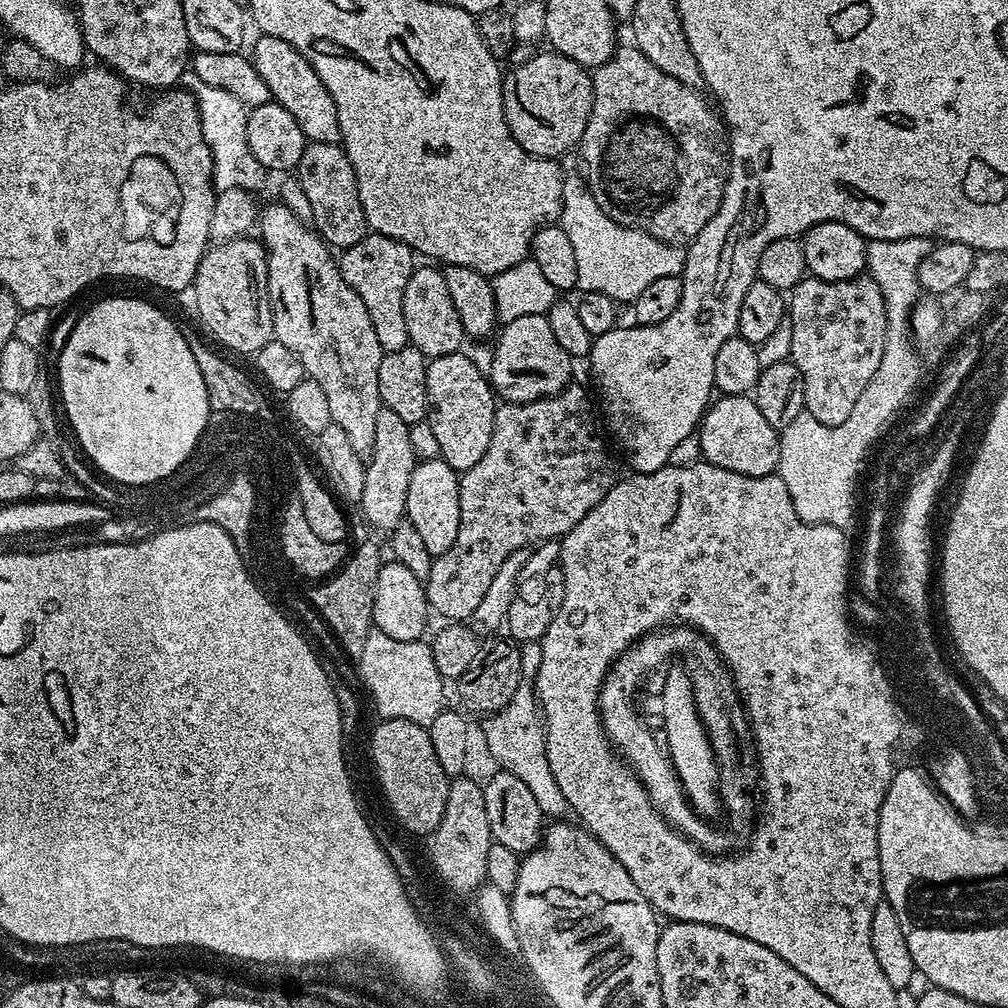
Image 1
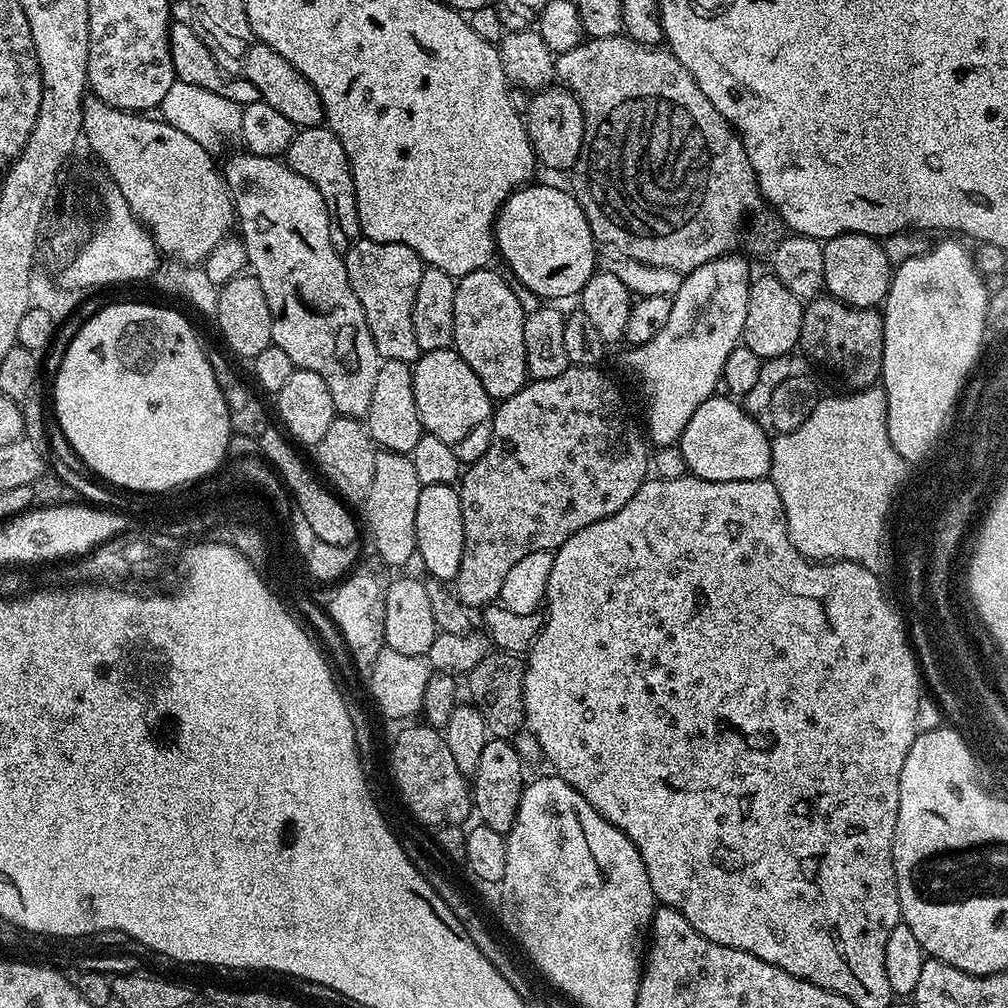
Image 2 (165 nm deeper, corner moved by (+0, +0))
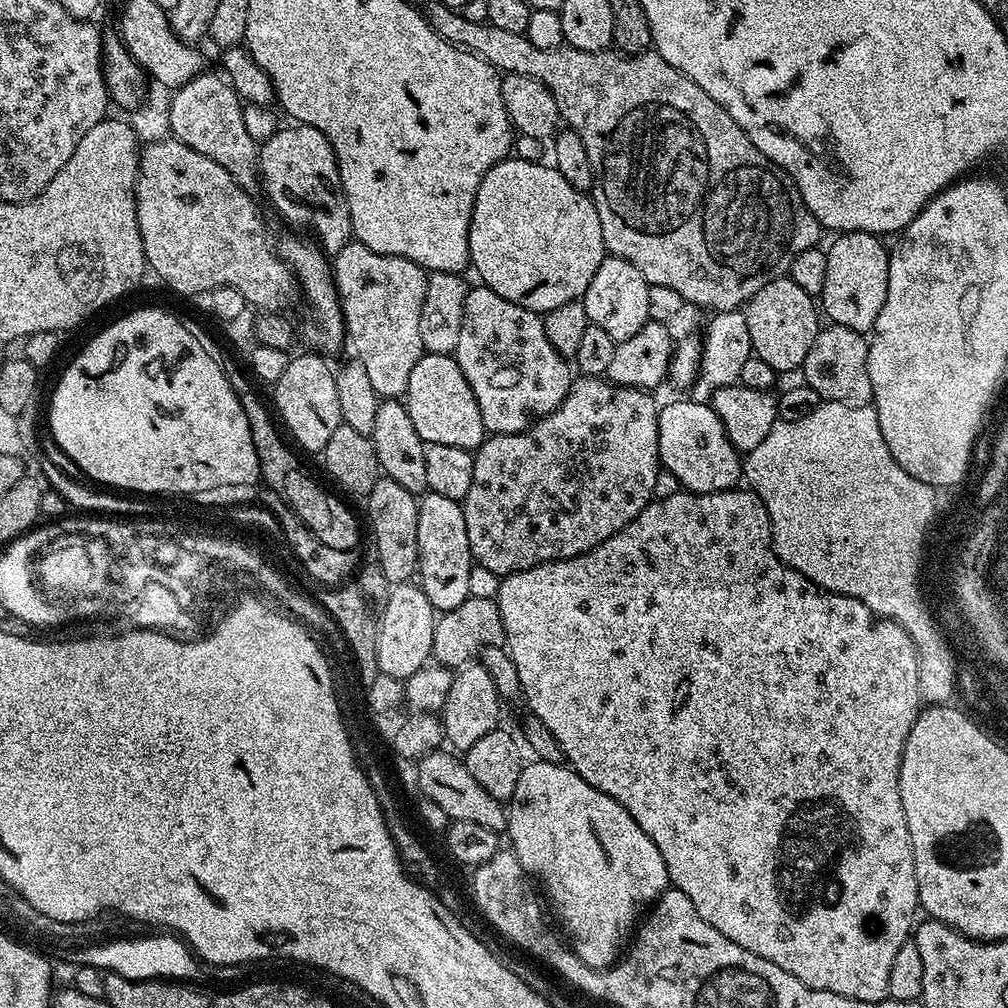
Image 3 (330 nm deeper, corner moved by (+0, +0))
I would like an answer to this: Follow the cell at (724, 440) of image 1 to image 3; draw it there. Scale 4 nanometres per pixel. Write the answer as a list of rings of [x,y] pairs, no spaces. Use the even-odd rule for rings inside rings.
[[[683,398],[672,400],[668,405],[659,409],[658,418],[658,454],[660,466],[663,471],[674,474],[678,478],[681,489],[689,492],[726,492],[737,487],[736,483],[742,480],[742,456],[730,442],[726,430],[722,426],[722,418],[712,409],[711,403],[699,404],[698,402]]]

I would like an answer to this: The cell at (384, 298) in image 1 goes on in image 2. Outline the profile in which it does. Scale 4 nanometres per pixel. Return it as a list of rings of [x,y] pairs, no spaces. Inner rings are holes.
[[[363,238],[353,242],[343,258],[348,281],[358,302],[362,302],[366,326],[370,326],[380,359],[415,364],[422,353],[418,338],[414,338],[414,294],[418,294],[418,282],[422,282],[424,261],[410,246]]]

